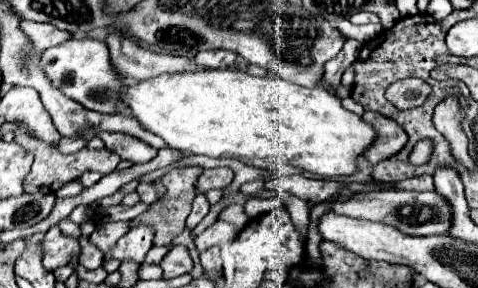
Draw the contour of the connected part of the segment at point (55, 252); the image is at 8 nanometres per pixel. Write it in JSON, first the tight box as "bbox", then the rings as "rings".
{"bbox":[43,225,79,271],"rings":[[[57,225],[47,231],[45,241],[43,241],[43,265],[45,265],[45,269],[55,271],[63,265],[69,265],[69,261],[73,257],[78,257],[79,254],[79,239],[65,237]]]}

